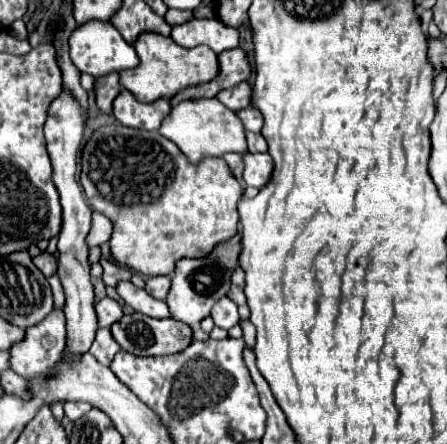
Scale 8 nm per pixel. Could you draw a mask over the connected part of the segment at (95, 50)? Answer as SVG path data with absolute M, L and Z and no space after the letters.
M90 20L88 24L76 26L68 38L68 48L74 66L90 76L106 76L108 72L120 72L126 68L134 68L138 64L136 50L120 36L120 32L110 22Z

